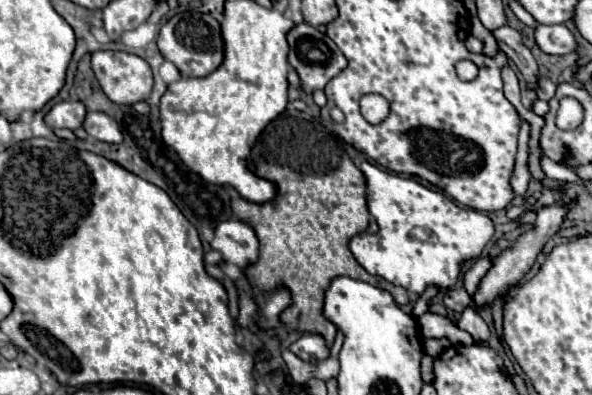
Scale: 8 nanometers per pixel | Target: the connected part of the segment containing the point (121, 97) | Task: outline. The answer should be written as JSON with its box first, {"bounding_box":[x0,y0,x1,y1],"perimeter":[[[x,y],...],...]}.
{"bounding_box":[91,50,153,104],"perimeter":[[[97,50],[91,54],[91,66],[103,92],[115,104],[135,104],[149,98],[153,74],[143,58],[127,52]]]}

